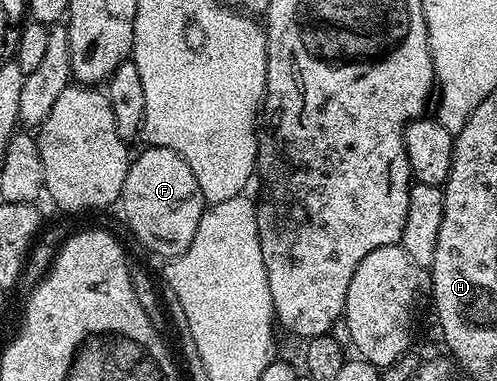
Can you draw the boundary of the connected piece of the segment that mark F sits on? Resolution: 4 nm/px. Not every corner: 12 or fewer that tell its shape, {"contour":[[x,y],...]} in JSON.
{"contour":[[165,147],[128,164],[119,202],[142,246],[190,249],[206,206]]}

